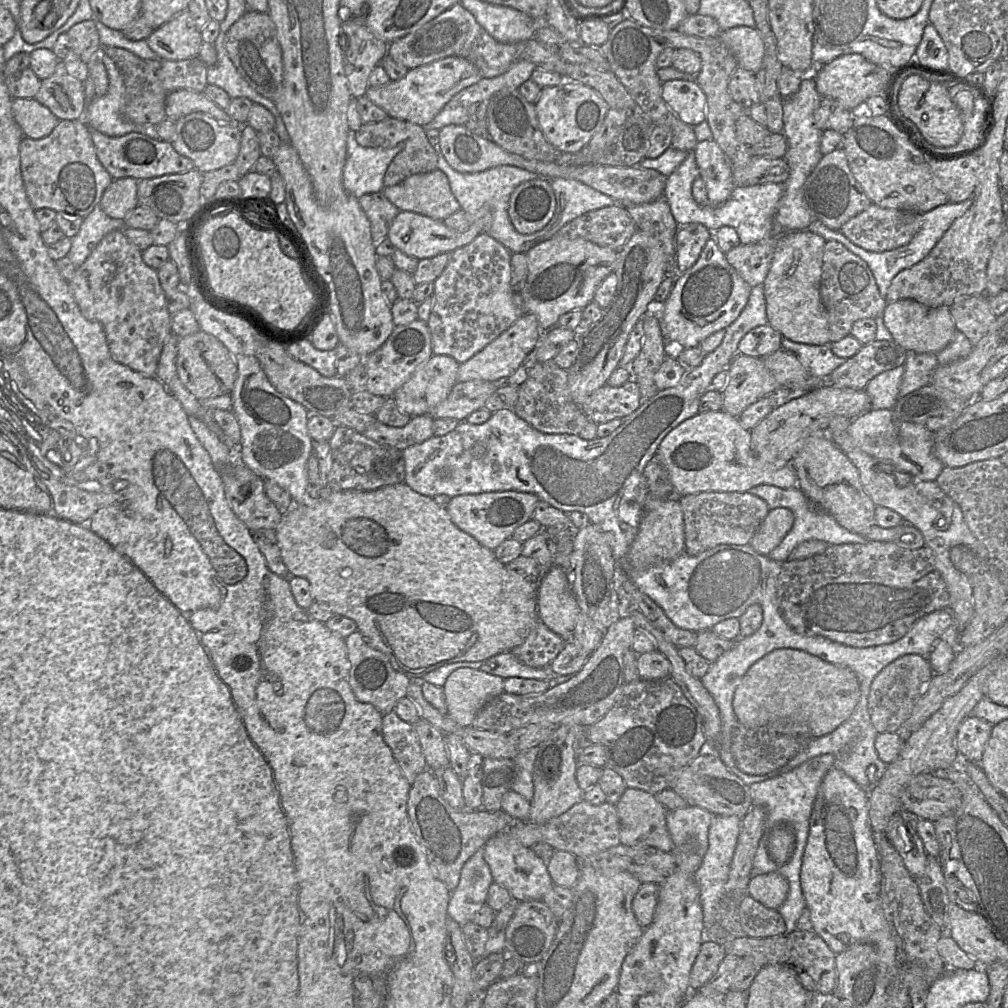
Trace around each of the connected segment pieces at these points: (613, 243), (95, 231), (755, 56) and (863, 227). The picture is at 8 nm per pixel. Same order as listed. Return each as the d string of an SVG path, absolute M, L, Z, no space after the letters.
M615 204L577 217L563 226L556 236L585 239L619 252L637 230L626 208Z
M98 204L83 218L78 233L71 238L71 248L66 256L77 268L83 264L105 235L114 230L124 231L124 228L124 220L109 217Z
M736 26L723 30L718 38L730 48L739 67L754 74L758 72L762 65L765 47L756 27Z
M871 204L840 229L850 241L865 250L883 252L908 244L921 227L921 215L912 211L882 208Z

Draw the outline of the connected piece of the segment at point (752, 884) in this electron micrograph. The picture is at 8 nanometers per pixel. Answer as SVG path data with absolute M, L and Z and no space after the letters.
M777 872L753 875L749 881L747 893L764 906L777 910L785 901L789 884L786 878Z

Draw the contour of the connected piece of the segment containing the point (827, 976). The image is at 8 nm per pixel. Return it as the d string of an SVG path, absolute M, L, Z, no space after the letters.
M796 929L786 934L792 944L791 956L794 957L794 964L789 966L800 966L813 979L818 992L833 994L838 981L835 963L836 954L813 930L801 931Z

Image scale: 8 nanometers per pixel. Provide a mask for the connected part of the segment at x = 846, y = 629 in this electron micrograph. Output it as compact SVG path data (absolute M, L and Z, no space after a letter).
M869 541L865 544L830 545L823 553L813 557L785 561L778 576L777 595L782 616L795 632L804 636L823 636L831 641L854 648L868 648L896 642L904 637L920 618L935 611L948 610L950 604L949 593L936 568L935 557L931 549L923 547L917 550L906 550L893 542L879 541Z

